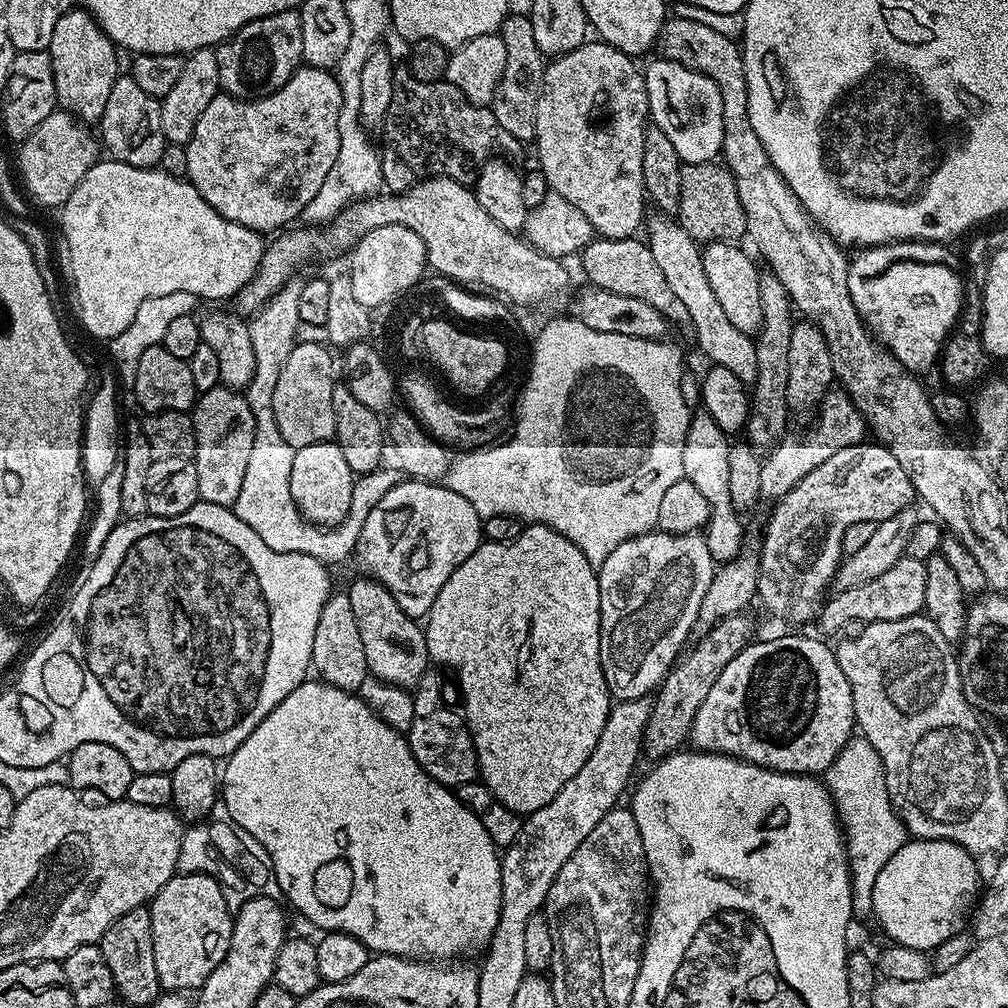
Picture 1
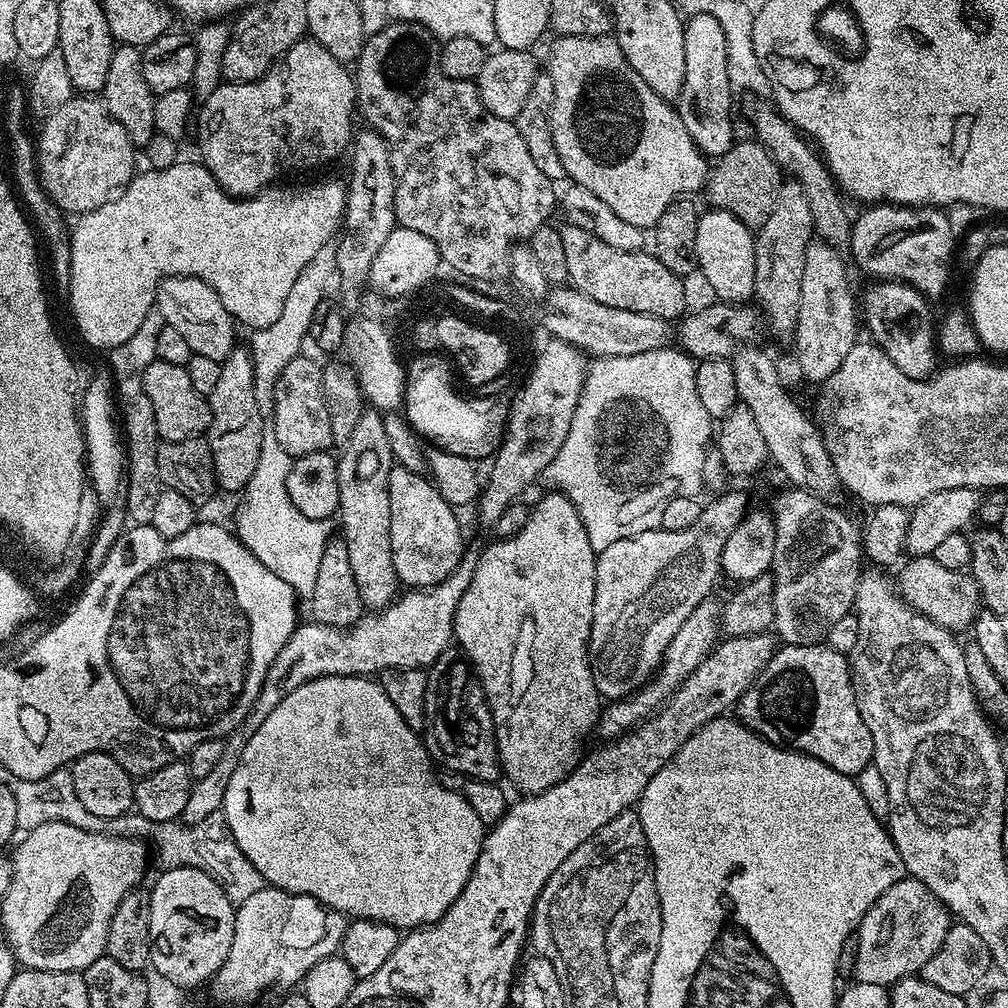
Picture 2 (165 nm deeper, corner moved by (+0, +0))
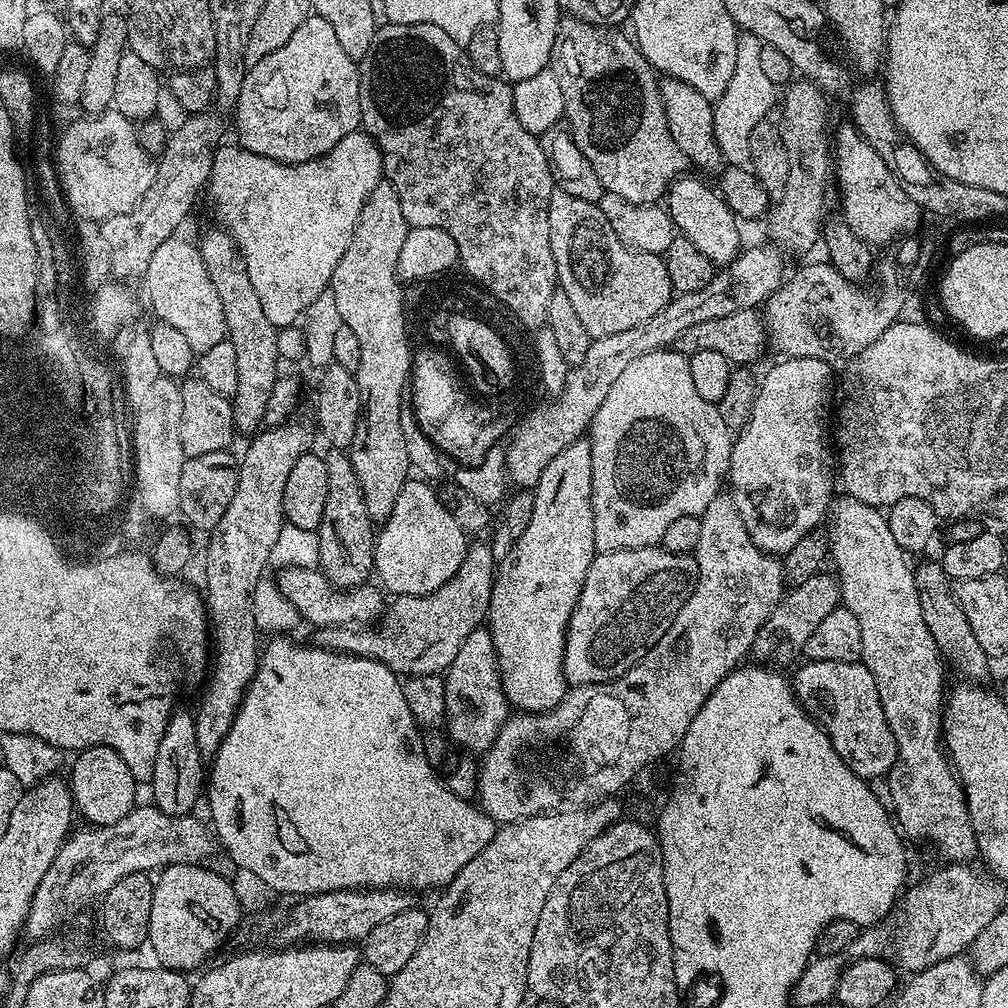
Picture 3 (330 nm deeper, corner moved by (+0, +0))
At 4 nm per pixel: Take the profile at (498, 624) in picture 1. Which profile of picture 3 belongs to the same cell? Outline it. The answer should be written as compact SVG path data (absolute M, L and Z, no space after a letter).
M581 438L566 446L566 450L555 456L546 470L542 470L542 478L538 478L534 491L536 501L530 526L526 526L526 534L511 541L512 549L499 561L486 627L494 638L500 677L509 705L520 712L549 712L570 690L568 679L564 677L564 643L572 611L586 582L586 570L590 570L590 562L597 554L594 542L596 515L592 509L591 443Z

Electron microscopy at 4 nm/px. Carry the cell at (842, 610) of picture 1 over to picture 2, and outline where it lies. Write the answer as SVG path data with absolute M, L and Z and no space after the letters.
M930 555L911 557L899 572L898 595L908 607L953 634L960 634L963 628L964 631L971 629L977 612L981 611L982 601L976 580L967 571L946 570L946 566L934 562Z

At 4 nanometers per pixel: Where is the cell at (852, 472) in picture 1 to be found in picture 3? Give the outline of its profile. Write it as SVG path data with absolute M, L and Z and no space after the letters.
M662 546L597 552L590 562L590 570L586 570L582 594L568 623L564 643L564 677L569 685L605 684L642 662L648 651L662 642L662 634L674 626L678 610L686 606L686 598L690 598L697 582L698 562L695 555L687 552L668 552Z

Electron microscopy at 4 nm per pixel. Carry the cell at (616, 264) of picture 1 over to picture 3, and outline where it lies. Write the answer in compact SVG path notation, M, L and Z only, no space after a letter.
M553 191L550 198L550 250L556 263L559 291L570 298L582 326L586 326L589 336L593 338L622 334L622 330L630 330L638 326L638 322L654 318L658 310L672 301L674 293L663 256L635 252L626 247L606 222L606 214L602 214L599 204L582 202L582 198L574 198L574 194Z

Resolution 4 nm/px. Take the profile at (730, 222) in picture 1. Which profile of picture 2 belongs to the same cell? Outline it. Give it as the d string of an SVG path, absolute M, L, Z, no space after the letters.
M752 138L747 139L741 144L740 141L733 143L730 151L711 165L706 193L708 192L712 208L726 210L748 228L758 230L764 225L766 218L770 218L774 202L778 202L782 170L760 143Z

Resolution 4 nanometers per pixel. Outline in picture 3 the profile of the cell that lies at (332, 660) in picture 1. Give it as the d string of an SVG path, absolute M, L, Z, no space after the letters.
M332 450L324 456L326 462L326 507L322 509L322 522L318 529L319 571L324 573L332 587L341 590L358 588L371 581L374 576L374 525L364 505L362 486L358 486L358 474L354 474L354 466L350 462L347 451Z

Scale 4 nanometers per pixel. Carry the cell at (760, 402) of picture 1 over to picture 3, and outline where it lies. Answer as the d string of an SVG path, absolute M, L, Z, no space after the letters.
M796 78L783 89L782 103L778 108L778 127L782 146L786 146L790 171L782 198L775 201L771 209L772 221L768 224L768 232L775 247L788 254L793 252L796 256L806 255L822 240L824 195L828 192L828 180L830 184L830 171L834 164L830 157L830 136L824 133L828 128L828 100L829 97L818 85Z

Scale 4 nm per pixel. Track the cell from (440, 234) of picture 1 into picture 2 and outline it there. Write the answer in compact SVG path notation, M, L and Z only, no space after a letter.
M571 286L553 287L544 302L542 323L549 328L549 334L557 340L573 344L592 358L642 354L646 350L667 348L674 340L673 321L663 320L654 314L638 314L618 310L614 306L602 306L602 302L586 298L586 294Z

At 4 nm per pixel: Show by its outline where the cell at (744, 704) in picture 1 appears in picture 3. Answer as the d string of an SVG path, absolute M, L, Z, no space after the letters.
M808 660L795 669L794 691L805 712L824 729L836 753L863 780L887 777L896 761L894 734L882 714L874 674L862 662Z

